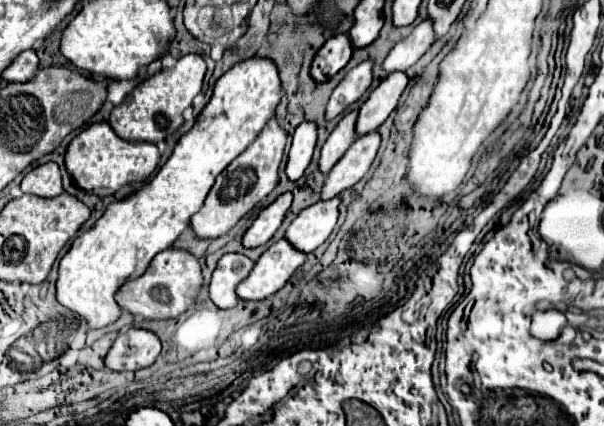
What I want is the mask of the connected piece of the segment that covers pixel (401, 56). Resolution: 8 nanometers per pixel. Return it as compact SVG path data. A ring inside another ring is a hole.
M427 18L419 26L415 26L415 30L405 40L401 40L393 46L393 50L389 52L389 56L383 62L383 70L385 72L395 72L395 70L405 72L429 50L433 40L435 40L433 24L431 24L431 18Z

